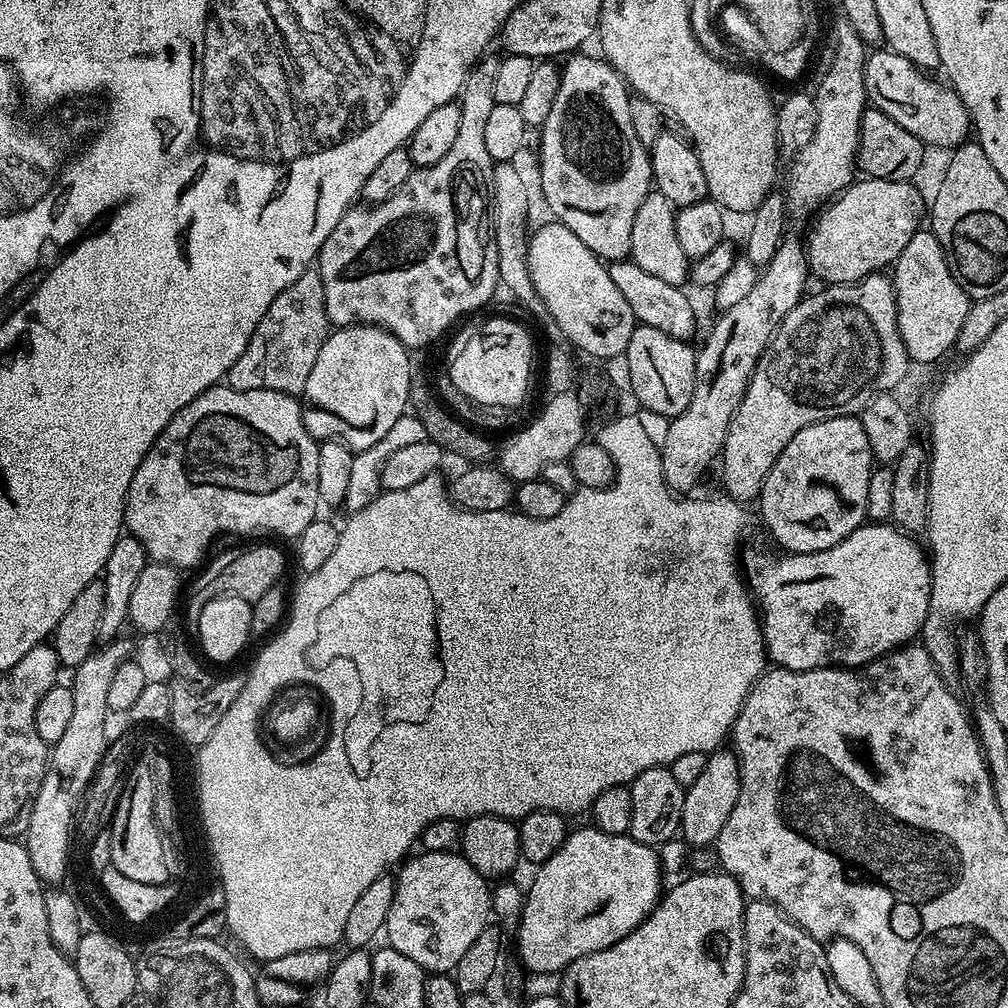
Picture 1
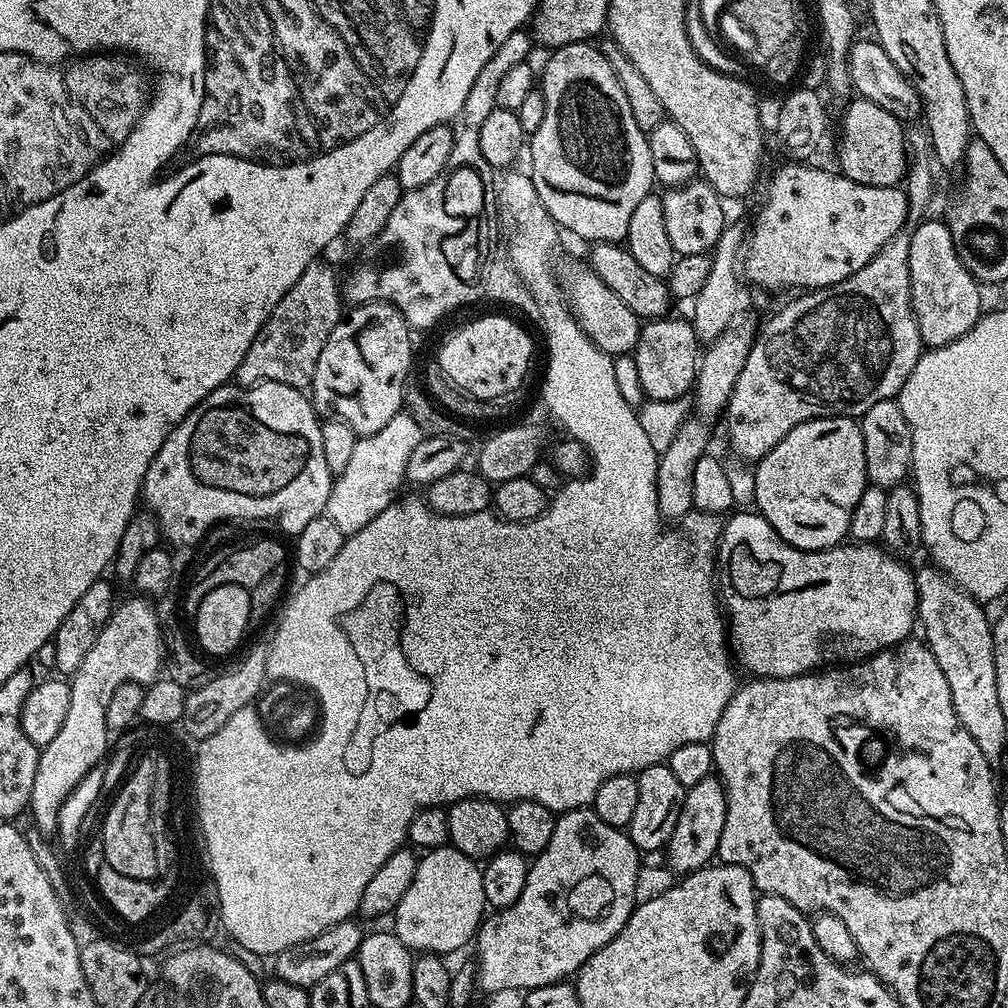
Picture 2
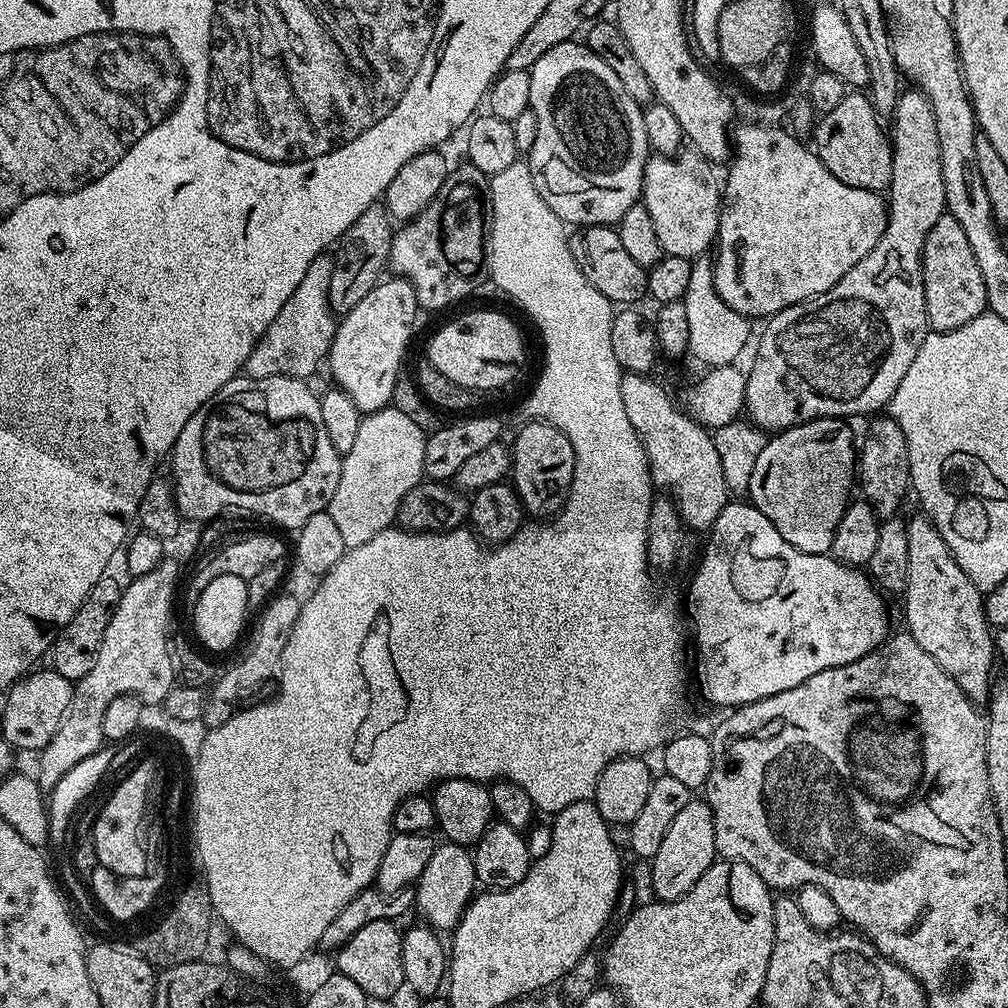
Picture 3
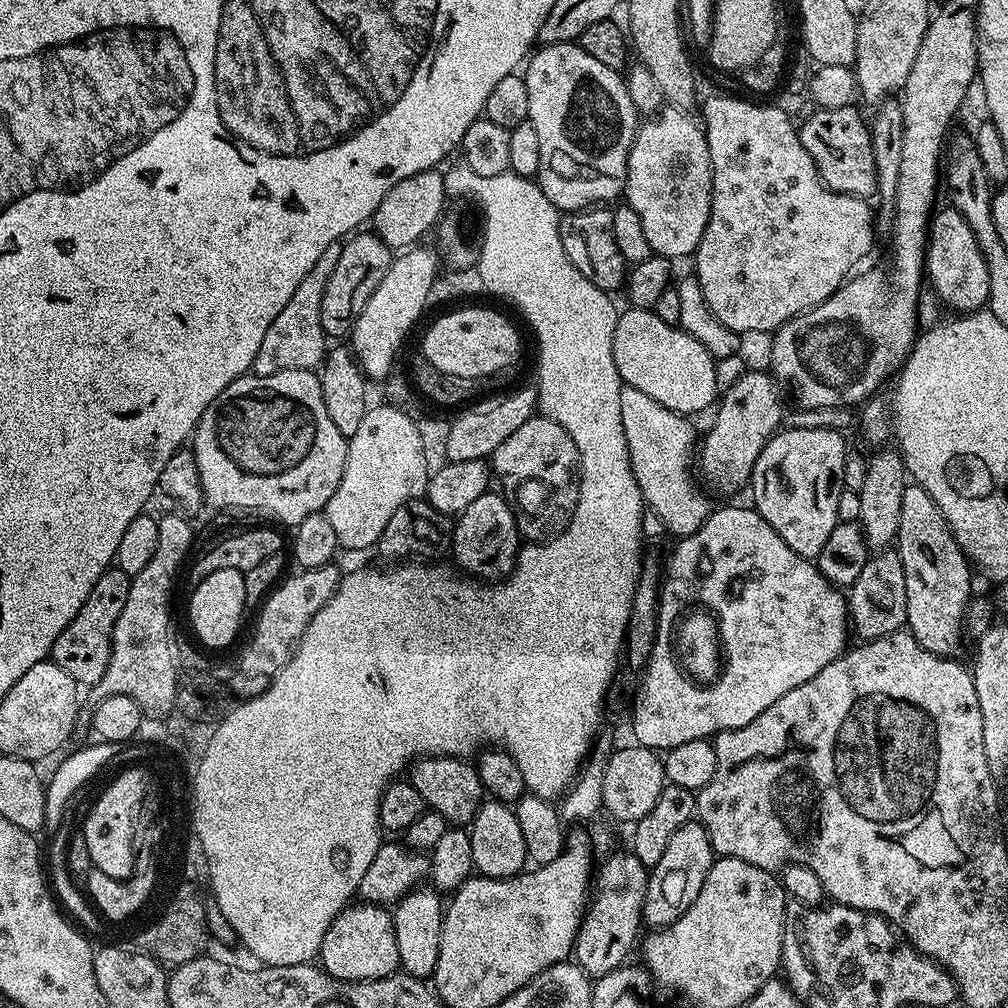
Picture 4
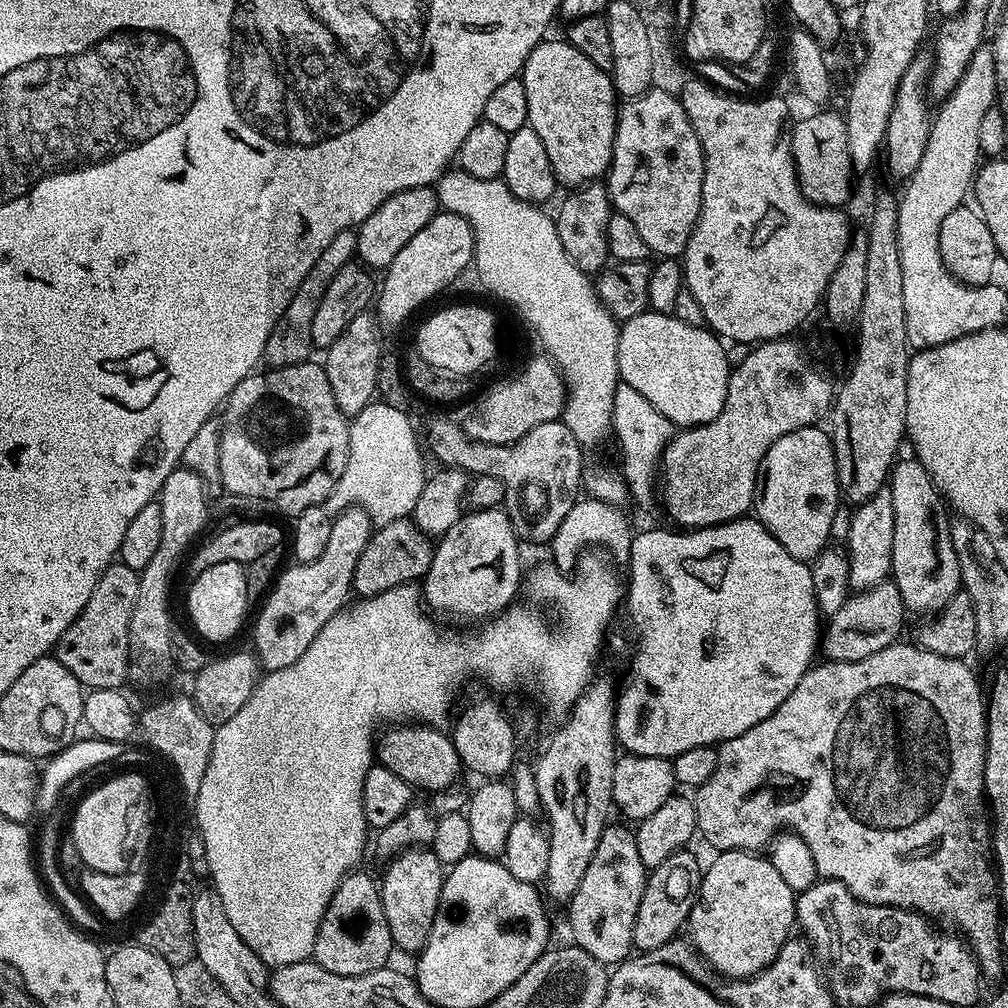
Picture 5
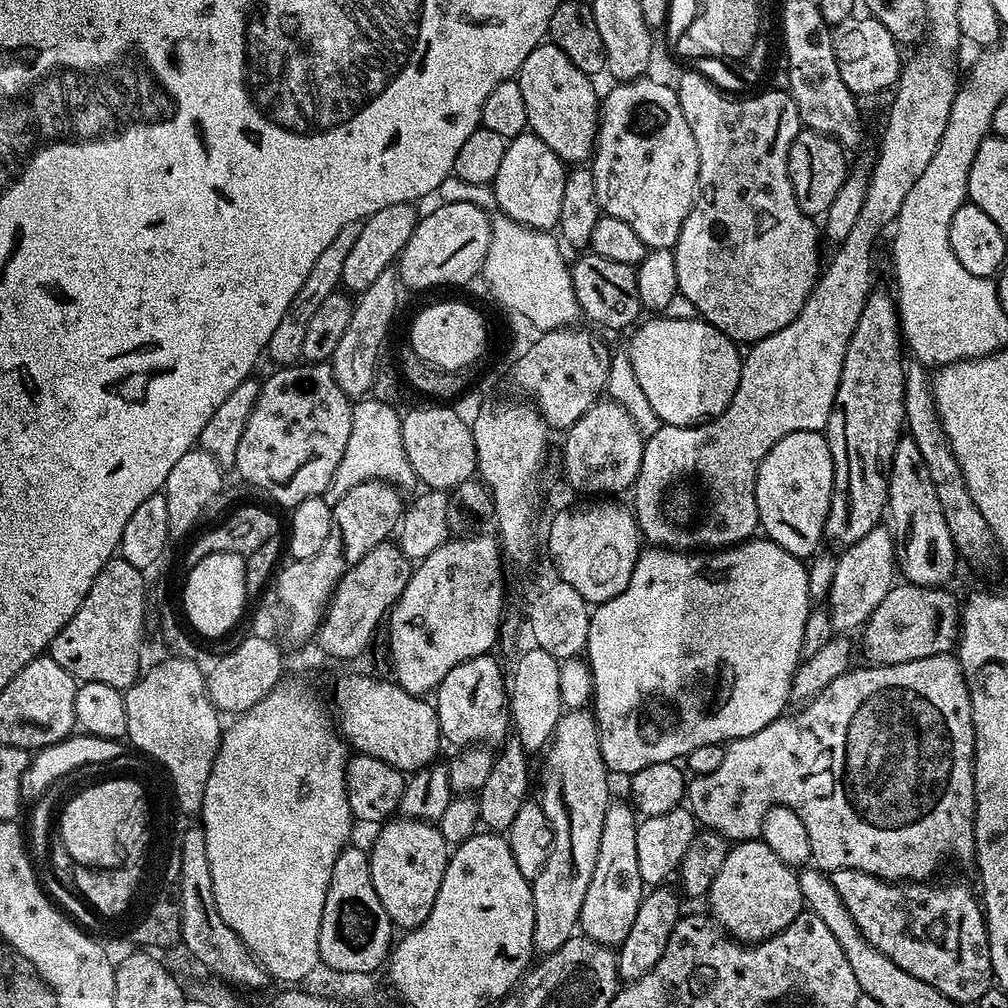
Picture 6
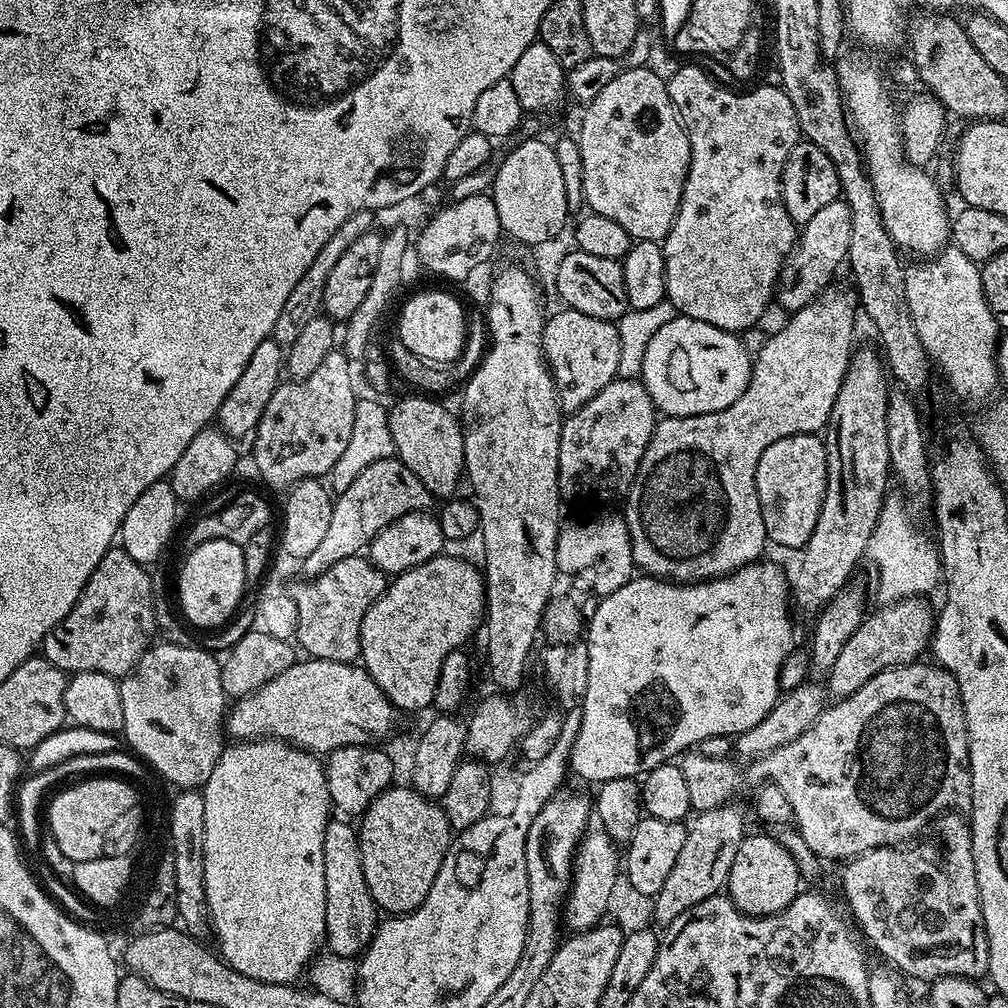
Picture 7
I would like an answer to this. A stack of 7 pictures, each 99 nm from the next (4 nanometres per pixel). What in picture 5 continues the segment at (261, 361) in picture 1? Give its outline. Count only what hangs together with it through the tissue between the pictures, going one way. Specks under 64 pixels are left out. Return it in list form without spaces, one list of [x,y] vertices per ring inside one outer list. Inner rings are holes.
[[[351,228],[342,230],[342,234],[334,234],[330,246],[326,246],[322,254],[318,254],[318,262],[310,266],[310,274],[302,278],[302,286],[298,286],[294,298],[290,298],[290,306],[282,310],[282,318],[278,318],[274,330],[270,330],[270,338],[266,338],[263,363],[268,364],[269,369],[302,364],[311,357],[308,355],[313,355],[310,325],[314,322],[314,310],[318,310],[319,304],[322,303],[322,294],[326,294],[326,286],[330,286],[330,278],[334,278],[334,274],[338,274],[342,266],[353,263],[355,256],[356,234]]]

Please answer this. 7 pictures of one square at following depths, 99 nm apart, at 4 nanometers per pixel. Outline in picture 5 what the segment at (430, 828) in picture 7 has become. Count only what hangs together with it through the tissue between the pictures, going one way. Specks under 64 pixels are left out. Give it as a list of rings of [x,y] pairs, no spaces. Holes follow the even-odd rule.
[[[427,847],[409,848],[387,861],[384,881],[378,887],[382,898],[382,910],[386,914],[386,926],[390,926],[390,938],[397,949],[418,954],[430,938],[436,911],[440,905],[440,895],[446,875],[445,865],[441,864],[435,852]]]

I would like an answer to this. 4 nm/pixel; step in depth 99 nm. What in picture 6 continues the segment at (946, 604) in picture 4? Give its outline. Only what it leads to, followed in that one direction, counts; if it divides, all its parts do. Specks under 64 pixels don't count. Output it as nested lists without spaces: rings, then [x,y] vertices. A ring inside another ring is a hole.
[[[901,435],[898,446],[894,450],[892,459],[892,469],[889,474],[889,494],[886,516],[890,522],[890,529],[896,548],[896,563],[898,572],[907,583],[917,584],[923,588],[934,588],[947,585],[948,579],[956,572],[958,565],[958,553],[950,526],[946,526],[946,514],[942,514],[942,502],[938,502],[938,493],[934,490],[934,482],[930,482],[930,470],[926,470],[926,462],[922,462],[922,454],[918,450],[918,442],[914,442],[912,437]]]

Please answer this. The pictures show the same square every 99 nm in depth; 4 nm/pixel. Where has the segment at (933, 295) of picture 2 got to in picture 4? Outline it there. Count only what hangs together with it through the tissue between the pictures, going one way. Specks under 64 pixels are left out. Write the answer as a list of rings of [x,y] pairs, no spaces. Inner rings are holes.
[[[951,206],[937,211],[928,226],[928,251],[926,253],[926,280],[931,291],[945,305],[953,308],[953,313],[967,314],[979,312],[987,305],[990,294],[990,270],[986,270],[986,258],[978,250],[978,241],[970,230],[966,218]]]

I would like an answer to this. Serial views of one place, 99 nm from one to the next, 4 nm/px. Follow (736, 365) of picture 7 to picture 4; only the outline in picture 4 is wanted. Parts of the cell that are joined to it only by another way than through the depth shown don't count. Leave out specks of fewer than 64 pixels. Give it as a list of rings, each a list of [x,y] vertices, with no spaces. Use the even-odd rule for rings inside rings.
[[[625,309],[616,317],[616,339],[612,345],[614,366],[618,366],[621,381],[684,417],[692,418],[695,412],[711,409],[718,400],[718,360],[710,350],[681,327],[662,322],[653,309]]]

